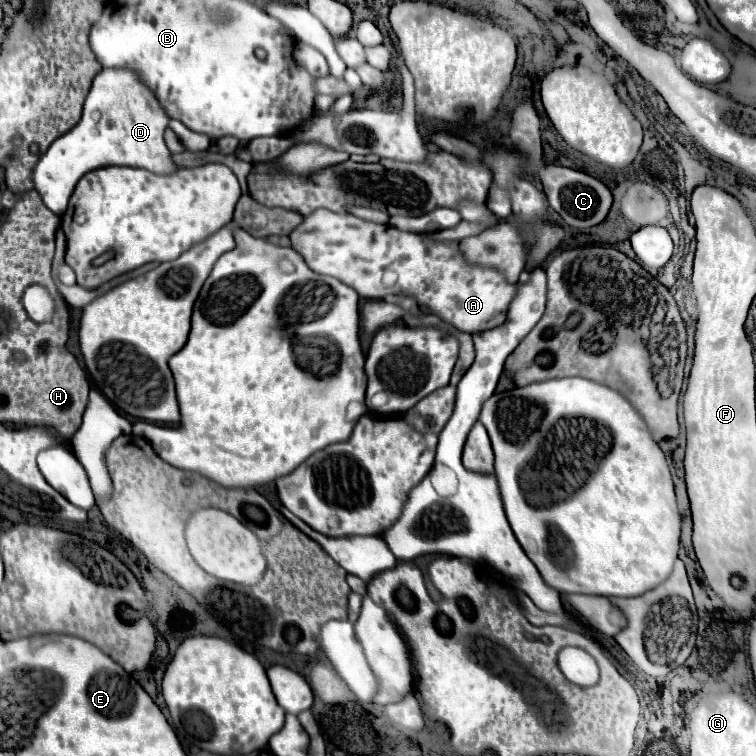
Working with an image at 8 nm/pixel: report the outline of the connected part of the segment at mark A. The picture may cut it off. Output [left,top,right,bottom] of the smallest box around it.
[290,209,520,333]

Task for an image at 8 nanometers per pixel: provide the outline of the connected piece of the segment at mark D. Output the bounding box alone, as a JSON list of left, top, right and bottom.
[34,67,176,215]

